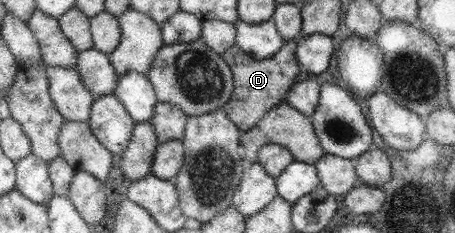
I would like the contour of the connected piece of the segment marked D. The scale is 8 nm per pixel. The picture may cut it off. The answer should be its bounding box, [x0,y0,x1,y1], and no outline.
[221,40,298,130]

